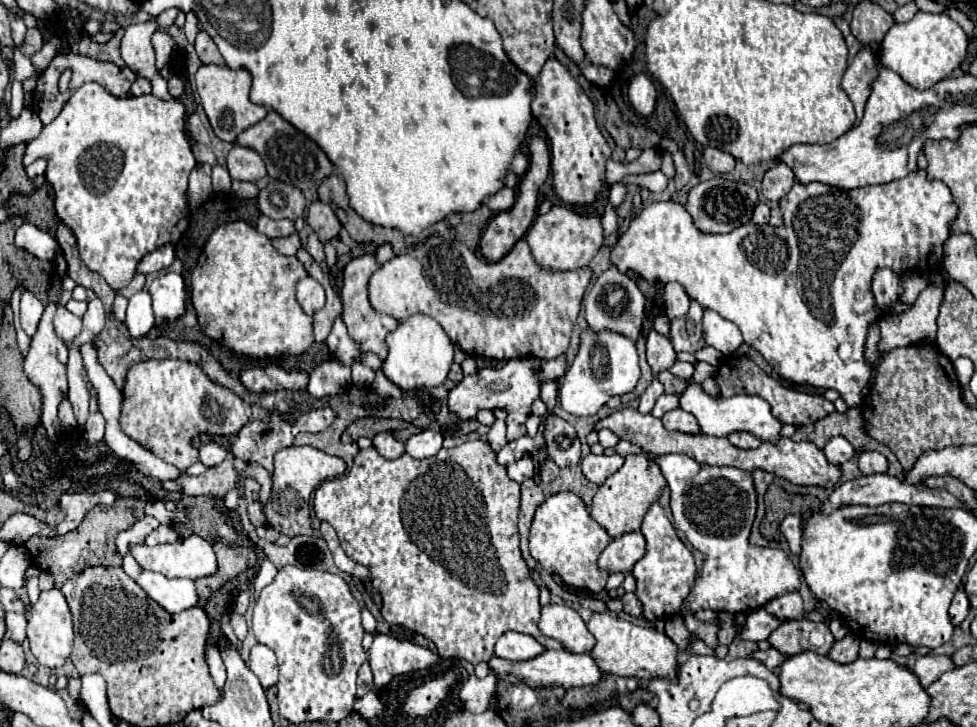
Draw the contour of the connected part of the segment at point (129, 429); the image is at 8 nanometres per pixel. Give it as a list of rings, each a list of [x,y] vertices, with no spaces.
[[[148,359],[132,365],[126,373],[120,407],[122,433],[178,469],[188,469],[199,461],[192,447],[196,435],[236,435],[248,421],[250,405],[222,385],[208,381],[204,371],[190,361]]]

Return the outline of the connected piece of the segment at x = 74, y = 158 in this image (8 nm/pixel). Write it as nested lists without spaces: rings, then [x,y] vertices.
[[[84,83],[56,119],[44,125],[36,139],[26,143],[24,167],[38,157],[48,161],[46,179],[56,195],[54,209],[58,219],[74,233],[80,259],[116,291],[132,281],[136,265],[146,253],[172,243],[172,233],[176,243],[188,227],[188,175],[196,159],[184,135],[184,105],[178,101],[168,103],[154,95],[120,99],[98,83]]]

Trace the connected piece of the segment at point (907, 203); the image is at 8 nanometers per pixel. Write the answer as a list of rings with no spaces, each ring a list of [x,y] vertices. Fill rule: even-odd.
[[[914,171],[908,177],[890,181],[886,185],[868,185],[868,187],[858,187],[858,189],[838,189],[838,187],[830,187],[818,181],[812,183],[796,183],[792,187],[792,191],[786,195],[786,217],[784,223],[776,229],[770,225],[740,225],[734,231],[726,233],[726,235],[706,235],[700,233],[692,219],[688,217],[686,209],[680,203],[672,203],[672,201],[660,201],[660,203],[652,203],[646,205],[638,215],[634,215],[630,229],[618,239],[616,247],[612,249],[612,263],[626,273],[628,269],[636,271],[638,275],[642,275],[648,281],[660,281],[660,283],[668,283],[668,281],[678,281],[684,285],[684,289],[688,289],[688,295],[698,301],[704,309],[712,309],[716,313],[720,313],[724,319],[732,321],[738,325],[738,329],[742,331],[742,337],[748,345],[752,345],[756,351],[760,351],[764,355],[764,359],[776,369],[776,373],[792,383],[798,385],[812,385],[818,389],[836,389],[838,393],[842,393],[842,399],[850,405],[856,407],[856,403],[860,403],[860,393],[870,377],[870,363],[864,357],[866,351],[866,337],[868,337],[868,327],[878,321],[878,317],[882,317],[880,307],[874,301],[872,295],[872,275],[876,273],[878,267],[892,267],[900,273],[906,271],[916,271],[920,269],[920,259],[922,263],[922,271],[924,273],[940,273],[942,271],[942,263],[944,263],[944,243],[950,237],[950,223],[958,217],[958,207],[952,199],[952,193],[948,189],[948,185],[944,185],[942,181],[930,181],[926,177],[924,171]],[[776,233],[778,233],[778,273],[776,273]],[[842,345],[848,345],[848,351],[840,351]]]

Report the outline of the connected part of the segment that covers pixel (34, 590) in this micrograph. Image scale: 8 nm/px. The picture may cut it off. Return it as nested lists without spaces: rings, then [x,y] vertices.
[[[32,567],[30,569],[30,581],[28,581],[28,597],[30,597],[30,603],[34,605],[38,601],[38,595],[40,595],[40,589],[38,589],[38,569]]]

